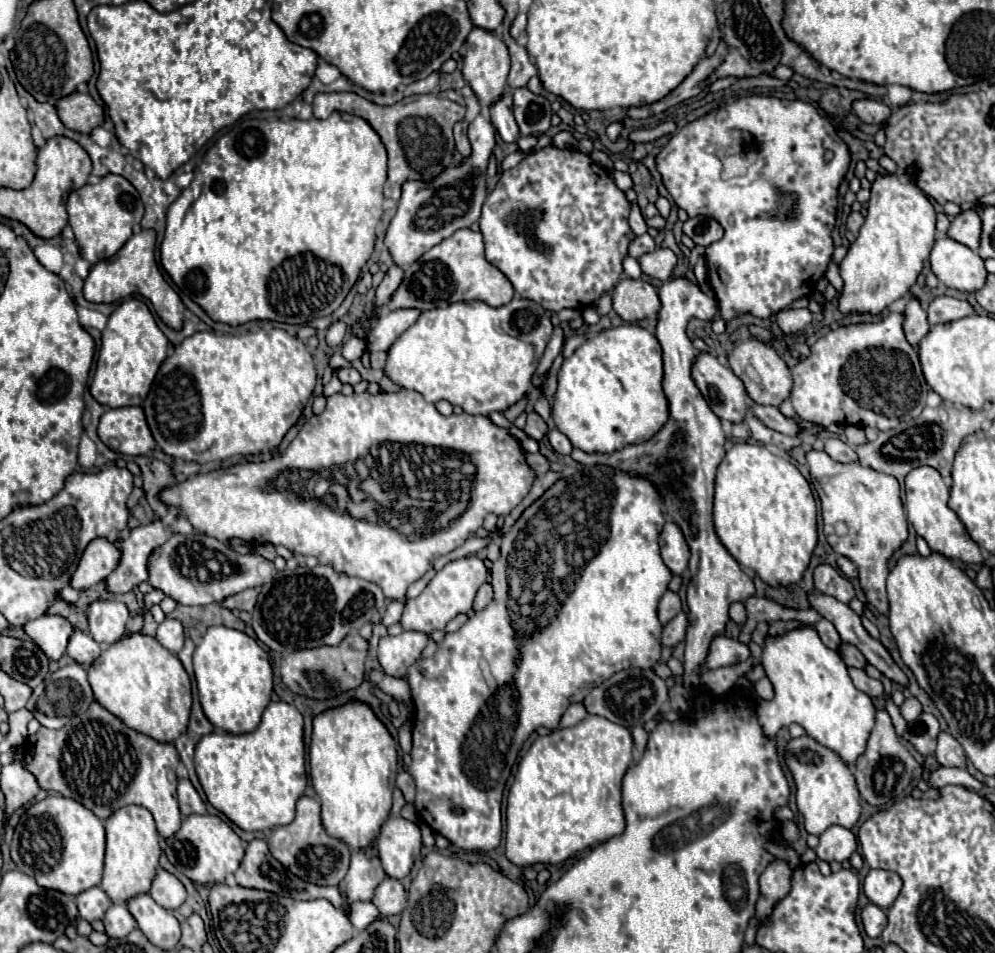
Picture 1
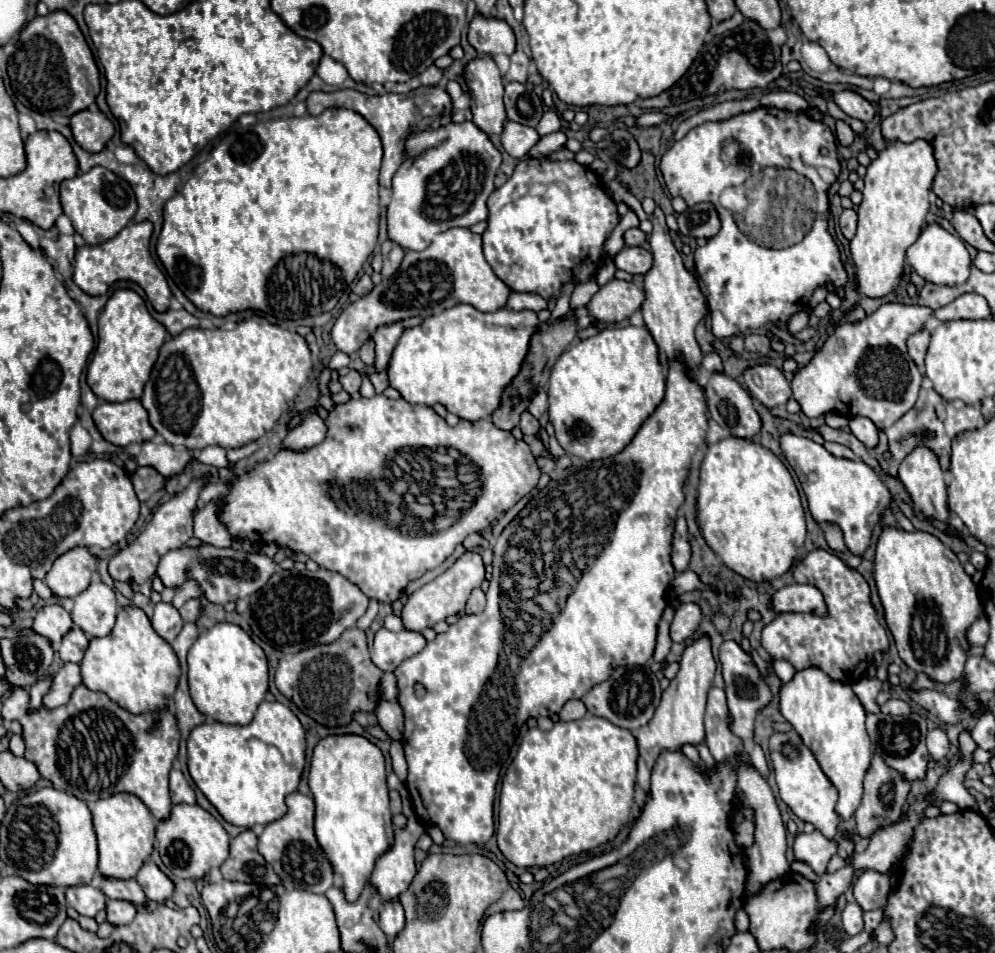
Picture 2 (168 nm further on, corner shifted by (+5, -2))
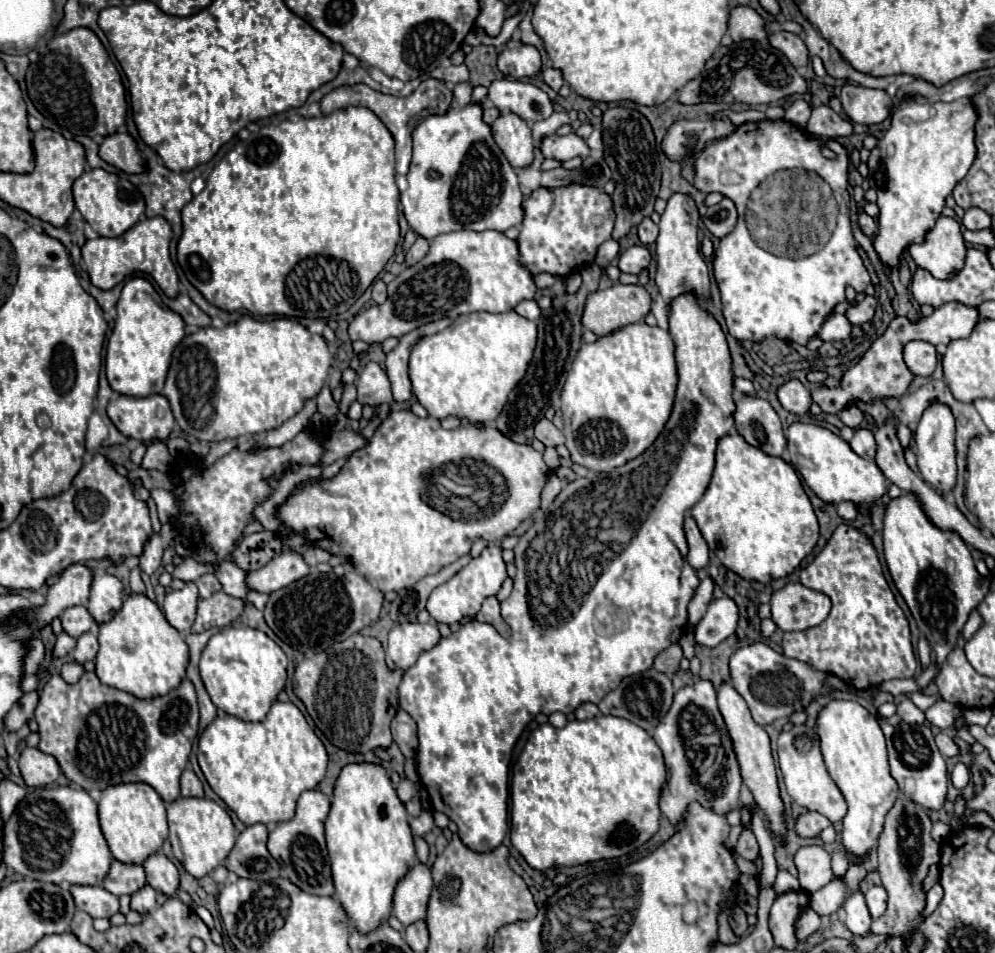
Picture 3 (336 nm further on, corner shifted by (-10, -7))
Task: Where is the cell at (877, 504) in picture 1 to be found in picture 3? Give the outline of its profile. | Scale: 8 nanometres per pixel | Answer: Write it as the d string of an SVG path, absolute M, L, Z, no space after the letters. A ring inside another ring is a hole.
M793 422L787 428L787 442L793 468L801 474L803 482L823 500L823 502L843 502L851 500L857 508L865 508L879 500L885 492L885 476L877 464L859 458L847 440L833 434L831 430L815 424Z

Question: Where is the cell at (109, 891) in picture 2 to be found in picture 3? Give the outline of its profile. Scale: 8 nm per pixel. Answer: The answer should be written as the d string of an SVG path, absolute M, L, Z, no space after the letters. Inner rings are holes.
M113 860L109 874L103 882L105 890L109 890L115 896L121 894L133 894L135 890L143 888L147 884L145 874L143 874L143 866L139 864L125 864L119 860Z

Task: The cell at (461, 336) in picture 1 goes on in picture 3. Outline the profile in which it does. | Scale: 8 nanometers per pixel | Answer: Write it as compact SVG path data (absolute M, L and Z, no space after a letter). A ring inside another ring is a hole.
M471 312L439 334L421 338L409 358L409 378L413 394L433 418L467 418L491 424L507 402L509 392L523 378L535 350L535 322L509 312Z

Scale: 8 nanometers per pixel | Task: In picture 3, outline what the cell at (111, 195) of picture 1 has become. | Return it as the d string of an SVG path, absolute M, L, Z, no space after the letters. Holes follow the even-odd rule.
M93 168L83 172L75 184L73 184L73 194L75 194L75 206L83 214L83 218L91 224L91 228L99 236L115 238L129 230L139 216L145 212L145 202L141 192L125 178L119 178L117 174L109 174L103 168Z

